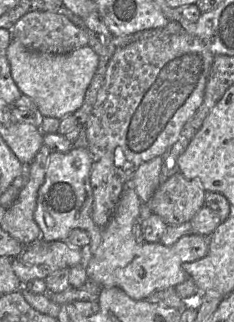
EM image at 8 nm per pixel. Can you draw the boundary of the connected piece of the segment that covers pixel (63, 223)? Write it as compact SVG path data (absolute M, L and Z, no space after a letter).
M73 147L67 152L51 152L34 211L34 220L41 231L41 239L45 242L65 241L72 229L85 230L90 238L85 250L87 256L92 255L99 247L102 231L92 219L93 193L90 172L93 162L94 159L88 148Z

